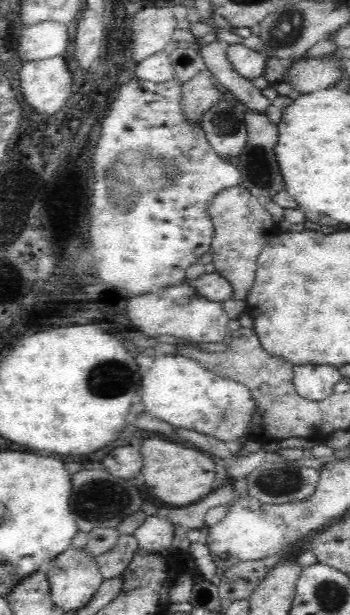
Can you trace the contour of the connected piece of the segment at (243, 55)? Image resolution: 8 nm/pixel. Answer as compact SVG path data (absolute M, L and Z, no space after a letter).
M244 43L229 45L227 57L234 72L248 80L260 78L268 69L266 57Z

